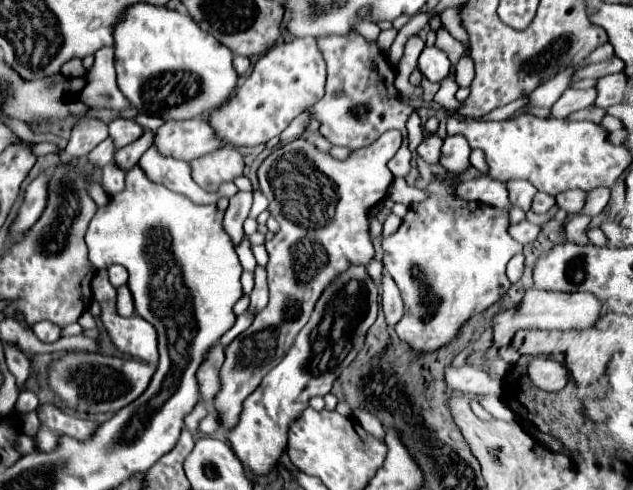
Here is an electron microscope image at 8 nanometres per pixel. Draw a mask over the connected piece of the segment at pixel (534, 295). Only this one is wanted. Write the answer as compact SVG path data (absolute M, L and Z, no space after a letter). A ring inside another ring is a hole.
M529 287L523 293L523 299L501 313L495 315L493 321L493 347L509 345L513 335L519 329L585 329L591 327L601 313L603 303L595 299L591 293L551 293L539 291L537 287Z

